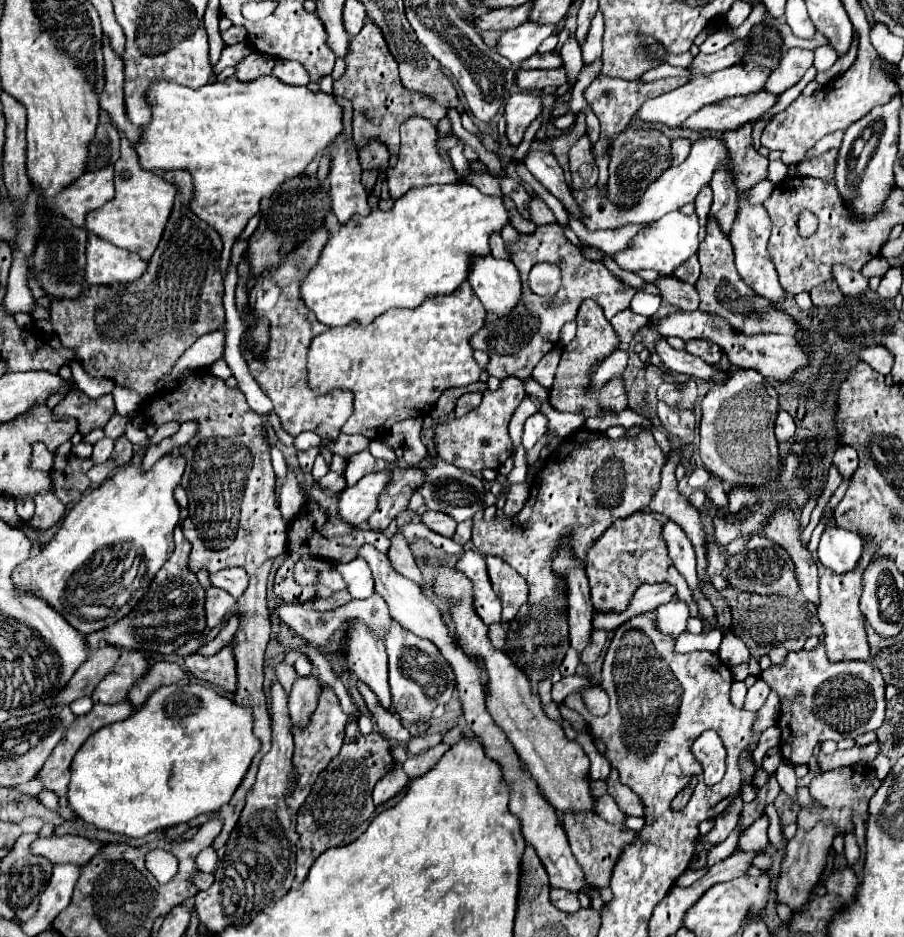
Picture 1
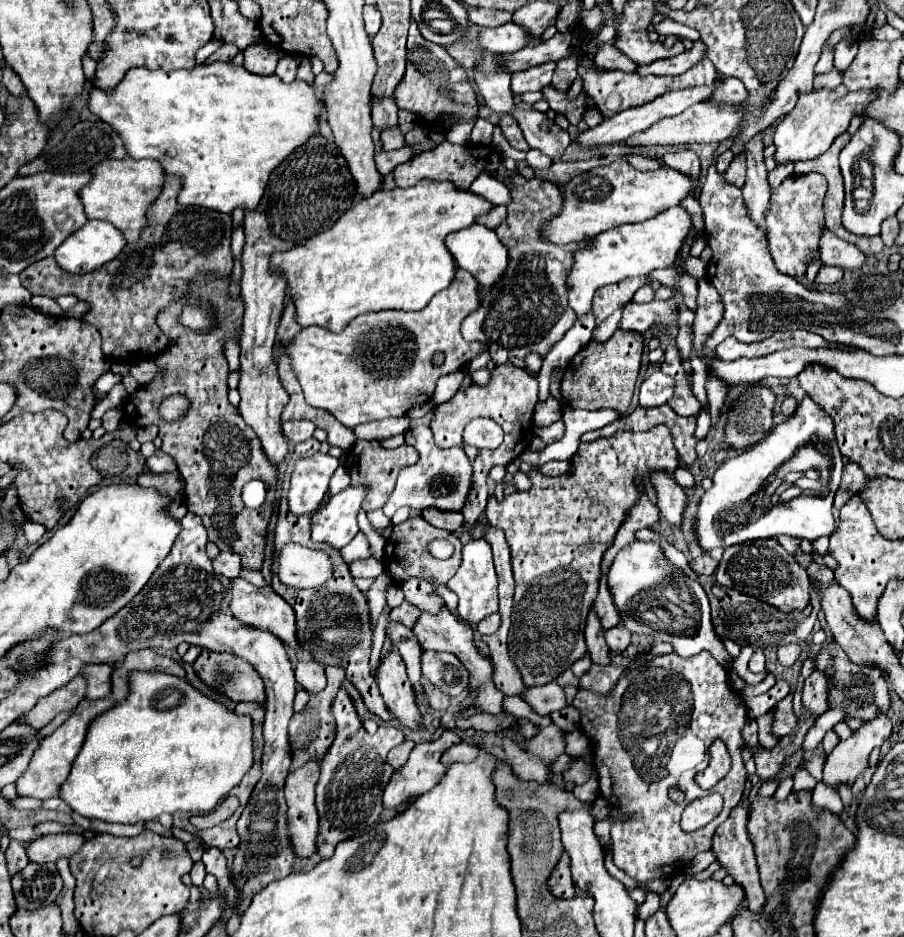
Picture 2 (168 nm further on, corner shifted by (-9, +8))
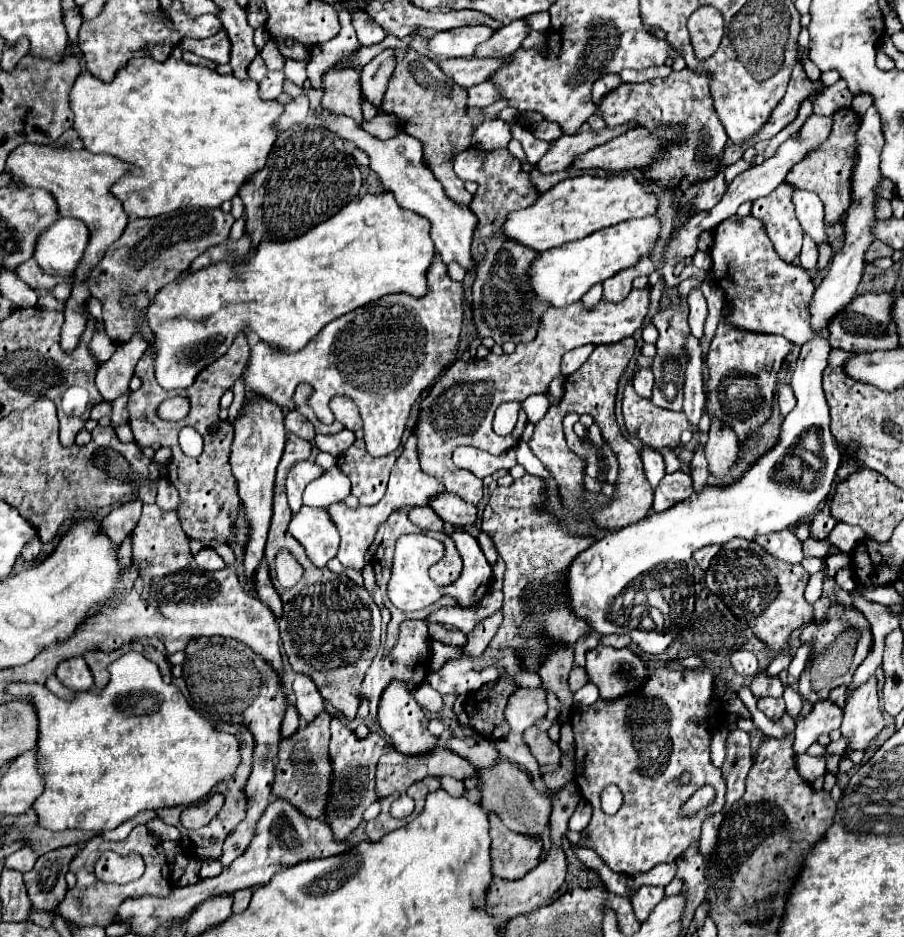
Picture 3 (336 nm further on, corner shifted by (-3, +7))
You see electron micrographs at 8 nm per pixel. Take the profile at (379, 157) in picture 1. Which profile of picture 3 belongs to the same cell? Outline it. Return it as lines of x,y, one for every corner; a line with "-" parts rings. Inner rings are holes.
385,49
373,61
369,61
361,71
361,89
375,107
381,105
381,99
387,89
387,81
395,69
395,63
397,63
395,49

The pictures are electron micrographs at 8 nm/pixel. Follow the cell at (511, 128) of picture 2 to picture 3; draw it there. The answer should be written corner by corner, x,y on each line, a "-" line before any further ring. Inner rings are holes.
501,119
483,121
471,137
471,149
503,149
511,141
509,123

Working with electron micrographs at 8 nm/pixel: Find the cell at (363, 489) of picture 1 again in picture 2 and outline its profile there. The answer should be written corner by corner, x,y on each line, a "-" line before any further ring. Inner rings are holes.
349,486
335,494
327,506
313,514
313,542
327,542
333,548
347,546
359,532
357,514
369,492
369,486

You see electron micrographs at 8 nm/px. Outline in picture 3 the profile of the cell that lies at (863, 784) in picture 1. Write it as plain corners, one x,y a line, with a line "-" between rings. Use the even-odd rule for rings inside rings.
871,675
847,697
843,711
841,733
849,739
849,749
867,749
871,739
883,729
875,675

